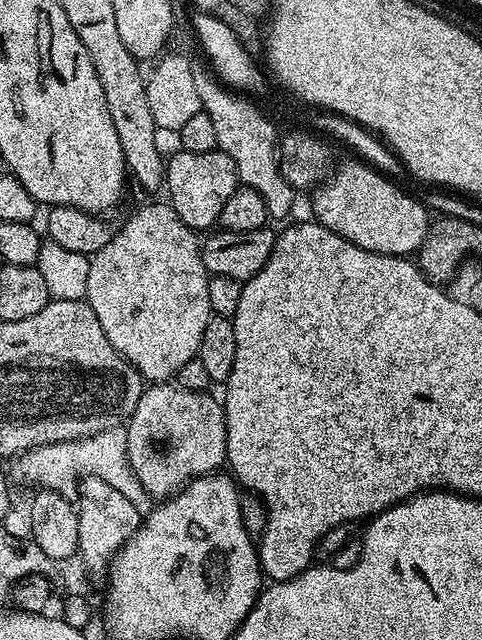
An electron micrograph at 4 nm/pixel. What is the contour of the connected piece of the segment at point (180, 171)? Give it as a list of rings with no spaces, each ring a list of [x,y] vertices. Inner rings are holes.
[[[181,149],[175,152],[174,156],[166,159],[164,187],[167,192],[170,190],[168,202],[180,221],[184,221],[184,225],[199,233],[205,232],[218,223],[228,197],[232,197],[232,193],[240,185],[236,165],[232,157],[217,149],[208,153],[188,153]]]

